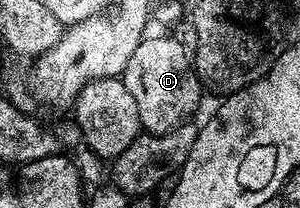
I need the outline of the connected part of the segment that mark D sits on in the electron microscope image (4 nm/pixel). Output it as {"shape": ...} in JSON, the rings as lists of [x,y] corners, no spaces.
{"shape":[[[142,37],[131,59],[127,59],[123,80],[127,91],[131,91],[135,98],[139,123],[146,133],[166,133],[186,124],[201,101],[203,82],[193,67],[186,46],[184,49],[173,37]]]}

